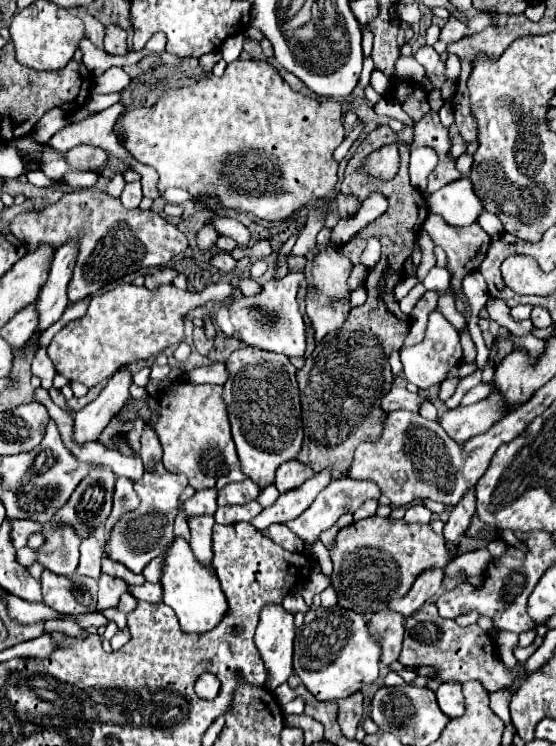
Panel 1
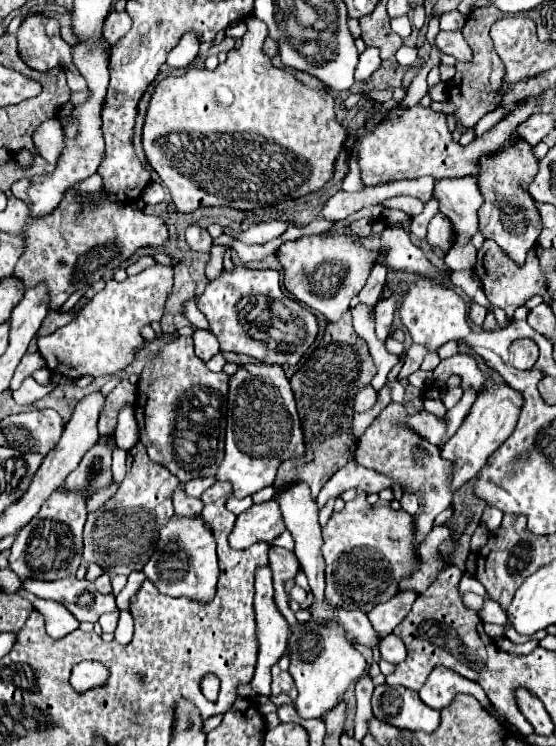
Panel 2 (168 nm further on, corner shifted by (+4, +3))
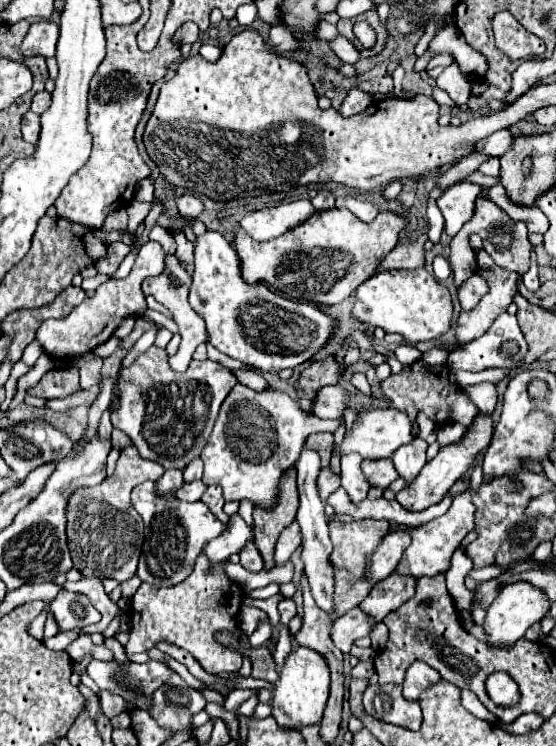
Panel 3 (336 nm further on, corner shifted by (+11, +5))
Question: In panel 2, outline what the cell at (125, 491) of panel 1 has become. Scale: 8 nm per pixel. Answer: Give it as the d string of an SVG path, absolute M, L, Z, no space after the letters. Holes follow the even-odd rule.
M114 450L112 452L112 476L114 476L118 486L124 480L124 474L126 474L126 452L124 450Z

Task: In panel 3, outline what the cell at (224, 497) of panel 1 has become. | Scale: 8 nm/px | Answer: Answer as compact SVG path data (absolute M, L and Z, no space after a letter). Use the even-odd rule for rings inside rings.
M193 480L193 482L185 482L177 492L175 492L175 496L179 498L179 500L185 500L185 502L195 502L195 500L199 500L201 498L201 494L205 492L205 484L201 484L201 480Z

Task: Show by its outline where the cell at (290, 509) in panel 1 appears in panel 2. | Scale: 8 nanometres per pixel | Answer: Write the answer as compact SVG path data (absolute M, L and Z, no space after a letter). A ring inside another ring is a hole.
M268 500L264 504L254 504L250 510L238 516L228 542L232 548L244 550L254 542L262 542L262 540L272 542L284 530L286 526L278 502Z

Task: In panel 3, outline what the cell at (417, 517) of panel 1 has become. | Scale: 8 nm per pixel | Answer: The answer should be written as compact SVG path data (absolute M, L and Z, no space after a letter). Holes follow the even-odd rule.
M415 438L413 442L397 448L395 454L391 456L399 476L405 478L407 484L411 484L419 474L419 470L425 466L425 452L427 452L427 442L423 442L421 438Z

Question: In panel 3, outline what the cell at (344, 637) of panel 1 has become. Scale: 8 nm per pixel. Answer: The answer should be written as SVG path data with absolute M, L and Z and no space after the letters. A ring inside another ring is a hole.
M295 646L289 658L285 660L285 666L275 684L275 692L271 700L273 706L271 716L275 718L277 726L283 730L299 730L303 726L319 724L327 704L327 696L329 696L329 670L325 658L321 658L321 654L309 648Z

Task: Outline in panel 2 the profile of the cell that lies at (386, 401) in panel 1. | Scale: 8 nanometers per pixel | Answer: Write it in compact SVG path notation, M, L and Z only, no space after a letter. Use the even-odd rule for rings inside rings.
M368 386L368 388L360 390L360 394L356 396L356 400L352 400L352 408L356 412L366 412L366 410L374 408L376 402L378 402L378 392L372 386Z

